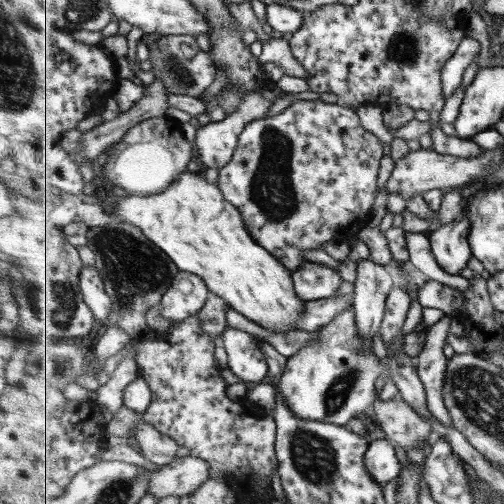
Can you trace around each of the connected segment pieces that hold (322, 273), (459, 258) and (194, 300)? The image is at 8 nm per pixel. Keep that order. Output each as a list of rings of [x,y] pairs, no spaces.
[[[307,262],[293,272],[293,278],[295,292],[305,302],[333,297],[343,282],[339,269],[332,270],[315,262]]]
[[[464,203],[457,221],[437,225],[428,234],[432,252],[442,268],[450,274],[460,275],[461,270],[467,268],[467,262],[474,256],[470,244],[471,219],[467,210],[469,207]]]
[[[181,271],[163,296],[161,316],[171,322],[183,322],[191,316],[197,316],[205,307],[209,293],[204,278]]]

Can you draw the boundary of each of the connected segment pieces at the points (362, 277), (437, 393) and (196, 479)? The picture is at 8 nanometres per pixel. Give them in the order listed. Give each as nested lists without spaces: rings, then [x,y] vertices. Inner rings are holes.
[[[370,258],[358,261],[352,307],[356,311],[359,335],[371,337],[381,330],[386,301],[395,288],[390,271]]]
[[[454,314],[443,316],[432,325],[425,349],[417,356],[419,364],[417,372],[427,392],[428,408],[449,428],[454,428],[454,426],[453,417],[449,414],[443,394],[449,364],[449,360],[443,354],[443,346],[445,346],[451,318],[454,316]]]
[[[189,455],[185,458],[177,457],[173,462],[166,465],[158,465],[156,470],[151,471],[151,482],[147,493],[153,493],[159,500],[169,495],[182,497],[195,492],[204,482],[211,477],[211,467],[209,462],[197,456]]]

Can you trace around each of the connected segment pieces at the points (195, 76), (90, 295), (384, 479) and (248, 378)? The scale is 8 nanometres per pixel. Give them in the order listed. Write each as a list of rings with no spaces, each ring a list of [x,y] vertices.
[[[165,34],[159,47],[151,49],[152,72],[154,76],[165,81],[169,94],[183,93],[186,95],[200,95],[213,84],[217,67],[213,57],[204,52],[197,44],[195,36],[191,34]]]
[[[85,266],[80,273],[80,288],[85,303],[97,320],[103,320],[112,312],[112,299],[107,294],[103,278],[96,266]]]
[[[387,438],[371,442],[366,452],[367,467],[383,487],[389,480],[397,478],[403,472],[403,466],[397,458],[395,446]]]
[[[229,326],[223,331],[221,343],[228,352],[229,369],[245,383],[263,383],[270,373],[265,351],[257,340],[261,338],[239,328]]]

